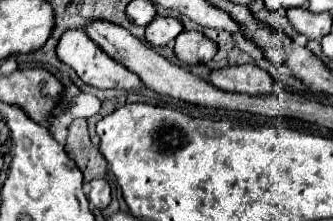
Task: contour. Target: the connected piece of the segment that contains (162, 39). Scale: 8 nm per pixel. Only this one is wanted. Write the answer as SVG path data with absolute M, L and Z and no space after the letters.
M155 17L147 25L145 39L153 47L161 47L161 45L167 45L169 41L173 41L181 31L183 31L183 23L179 19L175 19L175 17Z

